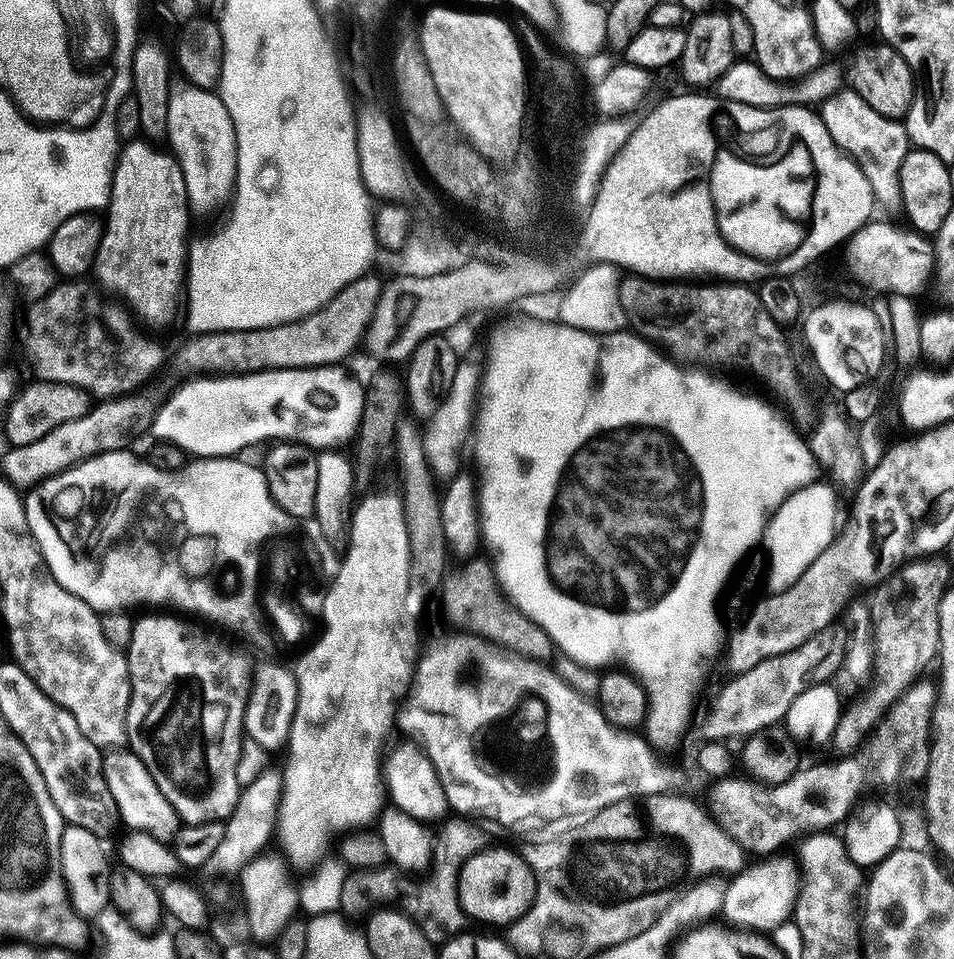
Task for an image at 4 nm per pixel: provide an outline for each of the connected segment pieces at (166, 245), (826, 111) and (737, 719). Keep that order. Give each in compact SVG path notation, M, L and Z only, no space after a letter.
M147 139L129 140L123 147L120 161L112 172L112 189L109 192L107 189L106 192L108 220L106 216L102 242L98 246L96 255L95 283L105 293L113 292L117 296L113 297L127 305L131 315L145 329L164 328L175 318L176 307L179 309L182 304L181 281L185 279L190 245L190 240L187 239L190 209L186 194L186 178L182 174L180 163L176 161L171 151L162 152L158 149L160 147Z
M842 90L819 105L818 111L826 130L830 130L830 138L847 154L866 174L866 182L870 182L870 190L874 194L877 205L888 212L899 213L902 208L900 193L900 171L902 158L906 158L910 147L908 132L899 120L891 120L878 110L873 110L859 94L851 90Z
M833 626L814 634L802 646L774 658L750 666L750 670L737 672L732 681L717 694L708 708L708 717L701 726L701 737L704 740L731 741L731 736L747 738L763 728L779 725L785 719L791 703L798 694L824 681L831 681L836 671L841 671L845 663L850 633L847 627Z

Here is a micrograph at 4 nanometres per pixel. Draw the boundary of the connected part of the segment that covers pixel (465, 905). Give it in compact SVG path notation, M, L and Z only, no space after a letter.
M502 846L481 847L464 860L457 876L456 889L460 908L470 920L504 928L528 912L536 897L537 882L519 851Z

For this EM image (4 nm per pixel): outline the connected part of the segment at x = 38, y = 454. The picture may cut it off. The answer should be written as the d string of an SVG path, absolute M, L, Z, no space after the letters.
M136 390L131 394L125 394L115 398L105 399L97 403L97 406L89 407L88 413L74 422L62 422L62 426L54 426L50 434L38 438L38 442L30 442L30 446L9 447L4 456L3 479L15 488L27 490L35 488L43 480L49 480L51 476L57 476L81 464L83 460L89 460L91 456L100 456L104 452L125 451L143 432L147 433L152 427L158 400L147 396L144 390Z

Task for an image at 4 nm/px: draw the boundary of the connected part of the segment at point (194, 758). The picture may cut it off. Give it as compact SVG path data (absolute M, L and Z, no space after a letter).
M168 614L172 616L144 616L141 620L137 619L132 625L132 637L130 638L130 646L126 650L128 658L128 673L130 674L130 686L132 687L132 693L130 694L130 706L128 707L128 713L126 714L126 726L128 727L128 743L127 747L137 756L142 758L142 762L146 766L146 770L150 770L150 778L154 778L154 782L158 782L158 790L162 790L162 794L166 794L166 802L170 802L170 806L174 806L174 810L180 815L181 821L184 824L197 824L198 822L214 822L215 820L227 821L231 816L232 811L236 808L236 803L240 800L241 786L238 782L238 758L242 754L242 746L246 739L246 733L244 731L244 715L246 714L246 704L248 702L248 695L252 690L252 675L254 673L254 663L244 652L239 652L236 648L231 648L224 640L219 640L212 632L207 632L204 628L199 628L196 623L188 618L181 618L176 614Z

